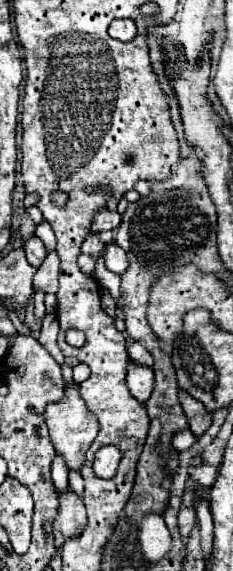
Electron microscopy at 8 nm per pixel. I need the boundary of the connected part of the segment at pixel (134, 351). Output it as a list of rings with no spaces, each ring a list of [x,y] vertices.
[[[134,342],[134,344],[130,344],[130,348],[128,348],[128,356],[130,356],[132,360],[140,362],[140,364],[152,366],[152,358],[150,358],[150,354],[144,350],[144,346],[142,346],[140,342]]]

